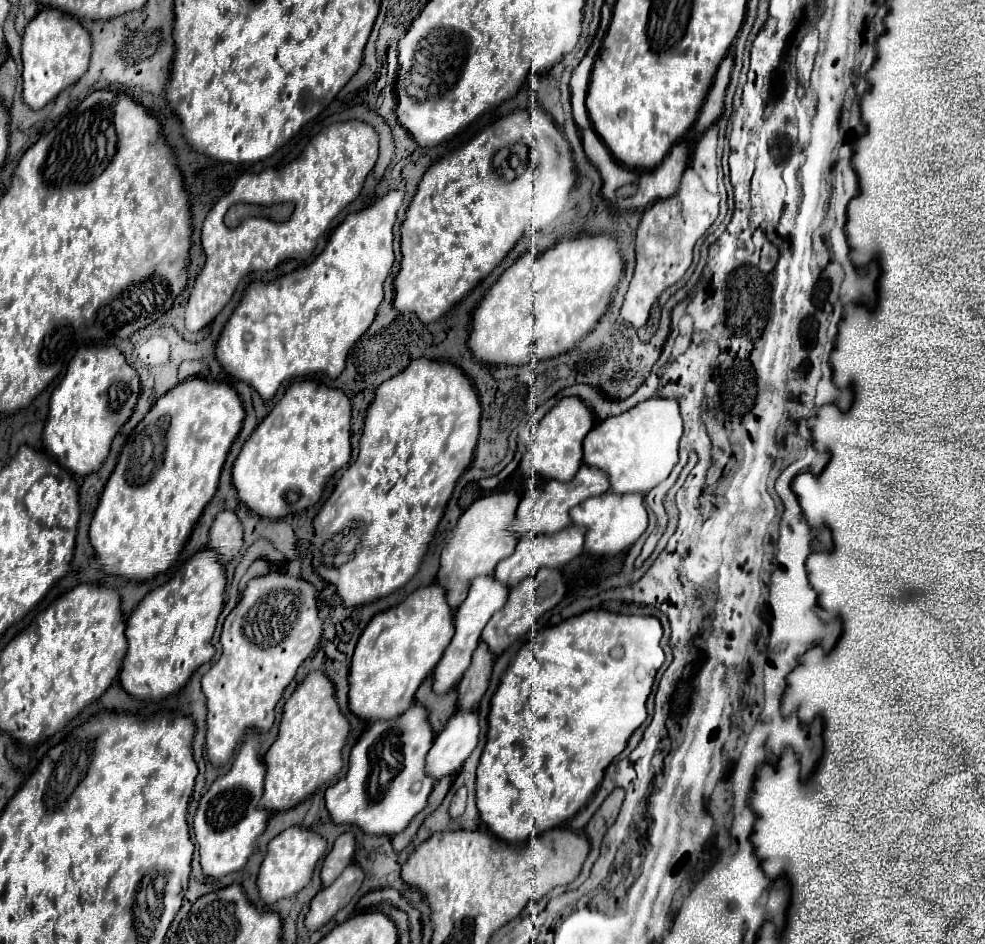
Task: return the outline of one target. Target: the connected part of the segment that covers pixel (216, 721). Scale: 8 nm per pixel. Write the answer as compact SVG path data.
M269 572L249 580L239 604L225 618L221 632L221 658L203 676L201 688L207 698L207 756L211 764L223 766L247 730L269 732L275 720L275 704L281 700L283 690L295 678L297 668L311 656L323 636L323 620L319 618L317 590L303 578L293 578L285 572Z

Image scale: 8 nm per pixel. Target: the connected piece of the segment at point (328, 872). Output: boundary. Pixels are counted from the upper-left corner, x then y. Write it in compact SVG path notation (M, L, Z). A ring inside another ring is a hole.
M343 832L335 840L333 850L327 854L323 862L323 868L321 868L323 886L329 886L339 878L339 874L353 862L353 854L355 854L355 836L351 832Z

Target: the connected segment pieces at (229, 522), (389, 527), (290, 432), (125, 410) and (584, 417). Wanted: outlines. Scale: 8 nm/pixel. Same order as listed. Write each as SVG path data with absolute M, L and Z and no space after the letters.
M231 510L219 512L211 526L209 548L217 550L217 552L221 552L221 550L239 552L241 546L243 546L243 524L239 522L237 514Z
M417 358L413 360L401 374L389 378L387 382L383 382L377 390L375 390L375 400L371 402L367 416L365 416L365 426L363 426L363 436L361 436L361 450L359 450L359 458L353 466L349 466L343 474L343 478L339 480L339 484L335 486L333 494L329 496L329 500L323 504L323 508L317 512L315 520L313 520L313 528L315 528L315 536L313 536L313 568L315 572L327 580L329 584L333 584L337 588L337 594L341 596L345 606L363 606L369 604L373 600L379 600L383 596L393 594L397 588L401 588L403 584L407 584L415 572L419 570L421 558L427 552L427 546L435 534L435 528L443 516L443 510L451 498L451 492L455 488L455 482L459 480L459 476L469 468L471 460L473 460L473 452L475 452L475 444L477 444L477 436L479 436L479 416L481 416L481 406L479 406L479 398L473 390L471 380L465 376L465 372L451 364L451 362L439 362L439 360L425 360L425 358Z
M315 380L293 382L269 416L243 444L233 464L239 500L255 514L271 520L313 506L325 482L351 460L351 402L343 390Z
M109 346L109 348L79 348L67 366L65 378L61 380L61 384L55 388L55 392L51 396L49 420L47 420L45 432L43 432L43 444L45 444L47 452L57 462L61 462L61 466L65 466L67 470L71 470L79 476L87 476L87 474L99 470L99 466L103 464L103 460L109 454L111 442L117 436L119 428L133 414L139 392L141 392L139 374L135 368L131 368L125 362L125 356L117 348L113 348L113 346Z
M561 398L539 422L539 426L533 429L533 439L527 446L519 470L524 477L528 478L528 470L540 475L545 479L569 482L573 474L579 470L583 460L583 448L581 442L585 434L593 428L595 418L593 412L581 402L581 398Z

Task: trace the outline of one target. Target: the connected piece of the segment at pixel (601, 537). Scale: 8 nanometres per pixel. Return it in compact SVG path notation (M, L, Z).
M605 492L605 494L587 498L585 502L577 504L569 516L571 516L573 524L587 528L585 550L591 554L623 552L647 530L647 510L643 504L643 494L617 496L613 492Z

